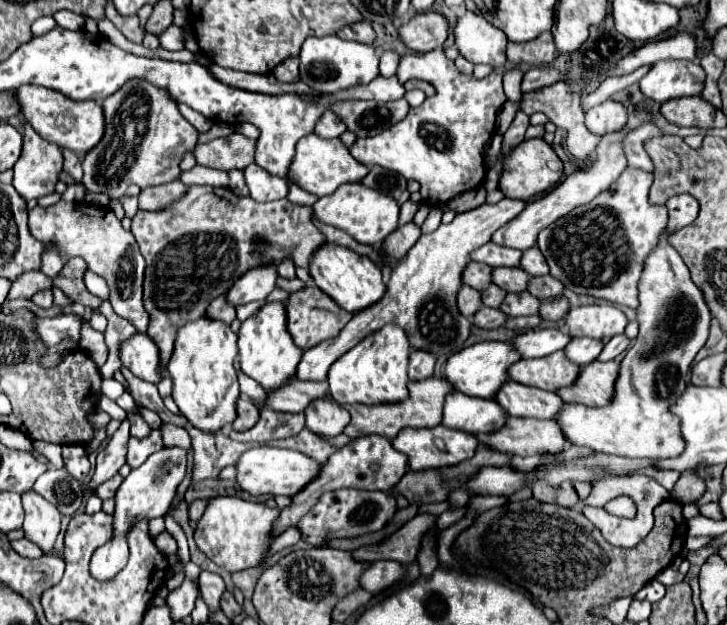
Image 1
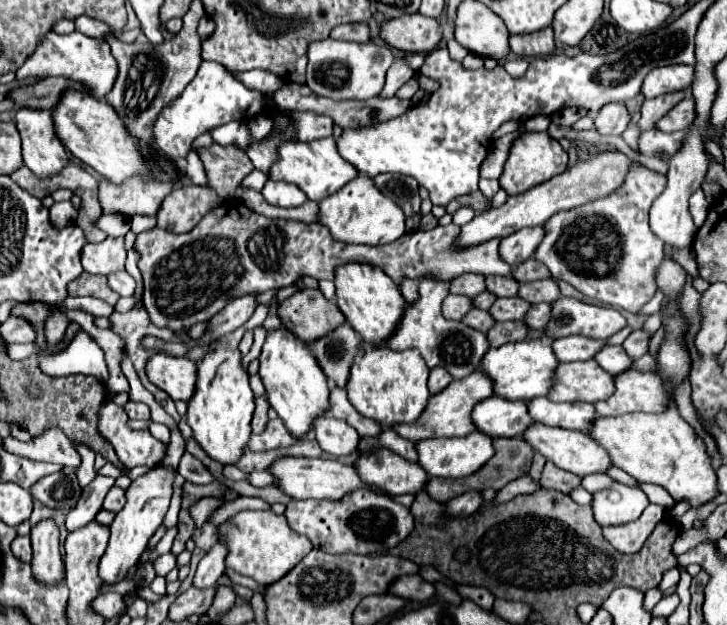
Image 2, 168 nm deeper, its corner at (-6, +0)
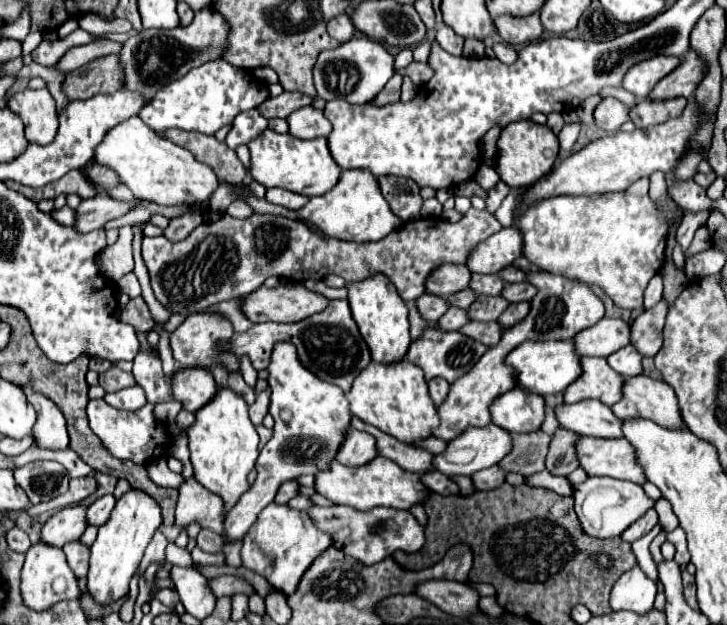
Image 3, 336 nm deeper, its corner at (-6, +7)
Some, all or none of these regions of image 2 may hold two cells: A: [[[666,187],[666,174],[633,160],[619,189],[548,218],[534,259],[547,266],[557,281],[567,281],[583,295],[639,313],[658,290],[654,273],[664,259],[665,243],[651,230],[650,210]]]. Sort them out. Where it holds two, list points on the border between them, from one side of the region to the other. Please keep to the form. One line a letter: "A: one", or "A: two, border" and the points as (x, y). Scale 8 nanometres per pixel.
A: one

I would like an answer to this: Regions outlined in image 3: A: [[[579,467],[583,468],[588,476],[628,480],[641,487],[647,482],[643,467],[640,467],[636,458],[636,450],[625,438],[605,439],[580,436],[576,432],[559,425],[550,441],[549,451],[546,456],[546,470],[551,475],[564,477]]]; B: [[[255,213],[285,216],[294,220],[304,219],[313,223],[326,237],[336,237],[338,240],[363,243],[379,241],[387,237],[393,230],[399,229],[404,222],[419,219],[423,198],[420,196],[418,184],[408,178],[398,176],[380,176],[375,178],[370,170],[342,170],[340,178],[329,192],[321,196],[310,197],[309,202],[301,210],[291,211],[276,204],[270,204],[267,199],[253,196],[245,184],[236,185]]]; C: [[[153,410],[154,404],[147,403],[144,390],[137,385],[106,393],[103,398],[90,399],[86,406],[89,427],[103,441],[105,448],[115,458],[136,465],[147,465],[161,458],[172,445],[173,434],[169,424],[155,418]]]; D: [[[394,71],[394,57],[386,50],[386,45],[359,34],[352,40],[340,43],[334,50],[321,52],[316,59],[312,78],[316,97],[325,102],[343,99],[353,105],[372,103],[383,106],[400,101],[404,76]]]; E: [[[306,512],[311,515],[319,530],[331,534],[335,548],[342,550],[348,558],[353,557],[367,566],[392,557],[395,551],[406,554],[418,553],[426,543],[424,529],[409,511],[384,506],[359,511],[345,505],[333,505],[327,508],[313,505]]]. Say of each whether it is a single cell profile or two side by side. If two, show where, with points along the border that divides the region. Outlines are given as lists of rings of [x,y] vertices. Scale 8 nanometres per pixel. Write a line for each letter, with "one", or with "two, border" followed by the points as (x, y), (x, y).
A: two, border (580, 436), (575, 441), (575, 456), (580, 466)
B: two, border (377, 178), (378, 188), (390, 210), (403, 222)
C: two, border (102, 399), (112, 407), (120, 409), (136, 409), (146, 404)
D: two, border (394, 72), (383, 87), (372, 102)
E: one

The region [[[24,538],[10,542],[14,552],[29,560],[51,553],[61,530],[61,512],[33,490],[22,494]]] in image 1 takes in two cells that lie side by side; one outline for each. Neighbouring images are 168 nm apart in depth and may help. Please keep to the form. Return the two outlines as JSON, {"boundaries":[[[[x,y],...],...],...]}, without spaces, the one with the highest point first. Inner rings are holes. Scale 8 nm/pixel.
{"boundaries":[[[[33,490],[22,494],[25,540],[31,541],[45,555],[51,553],[61,530],[61,512]]],[[[25,538],[11,541],[10,545],[14,549],[14,552],[29,560],[38,559],[43,555],[41,550],[37,548],[37,545],[34,545],[29,540],[25,540]]]]}

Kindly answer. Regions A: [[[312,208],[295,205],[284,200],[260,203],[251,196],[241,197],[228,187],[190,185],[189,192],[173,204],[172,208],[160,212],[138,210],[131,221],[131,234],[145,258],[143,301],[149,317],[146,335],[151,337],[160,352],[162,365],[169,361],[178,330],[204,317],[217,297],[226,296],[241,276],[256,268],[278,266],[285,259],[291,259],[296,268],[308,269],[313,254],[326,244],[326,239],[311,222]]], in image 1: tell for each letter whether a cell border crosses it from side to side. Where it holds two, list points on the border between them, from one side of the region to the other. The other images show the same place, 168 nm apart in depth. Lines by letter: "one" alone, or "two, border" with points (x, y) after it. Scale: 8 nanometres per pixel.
A: one

